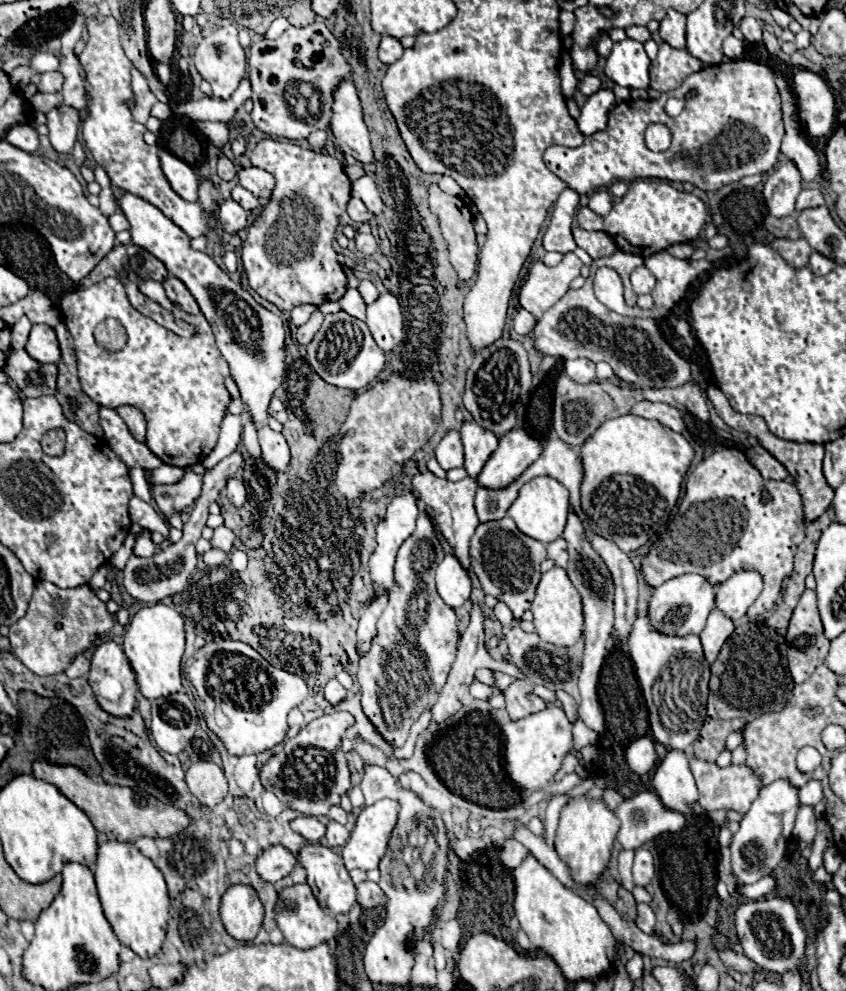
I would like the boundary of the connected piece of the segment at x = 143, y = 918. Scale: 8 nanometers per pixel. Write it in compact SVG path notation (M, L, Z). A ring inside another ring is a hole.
M108 839L98 845L94 877L104 915L120 943L130 947L140 957L156 955L166 937L166 921L170 907L166 881L160 869L152 863L152 859L142 855L134 847L134 843Z

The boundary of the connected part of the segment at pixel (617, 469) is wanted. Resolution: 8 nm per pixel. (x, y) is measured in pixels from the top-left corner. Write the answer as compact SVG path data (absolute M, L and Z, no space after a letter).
M636 415L602 423L580 447L584 463L582 511L594 533L616 543L624 553L646 545L666 523L680 497L680 485L694 459L692 445L670 427Z

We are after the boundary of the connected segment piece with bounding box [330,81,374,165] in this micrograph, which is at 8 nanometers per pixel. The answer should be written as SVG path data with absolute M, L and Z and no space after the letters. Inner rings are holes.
M344 81L336 89L336 107L330 127L336 143L346 155L352 155L364 165L370 165L374 161L370 133L362 119L362 105L352 81Z

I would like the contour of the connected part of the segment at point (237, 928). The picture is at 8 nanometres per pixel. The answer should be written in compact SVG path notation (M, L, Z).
M230 885L220 899L220 917L226 931L238 941L252 941L262 927L264 907L250 885Z

